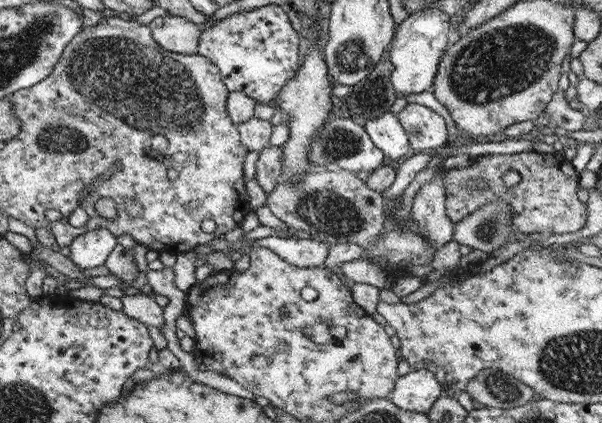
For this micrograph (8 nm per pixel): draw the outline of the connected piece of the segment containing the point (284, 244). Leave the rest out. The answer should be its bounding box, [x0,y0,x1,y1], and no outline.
[251,235,331,267]

